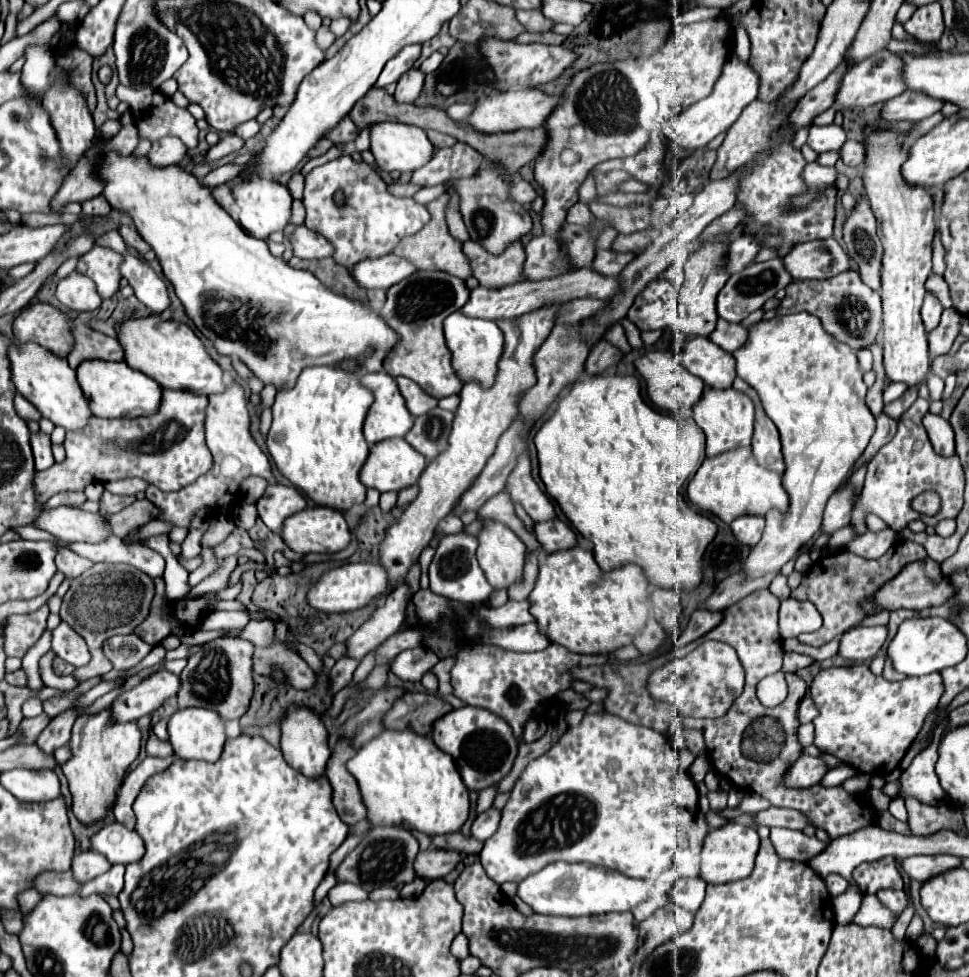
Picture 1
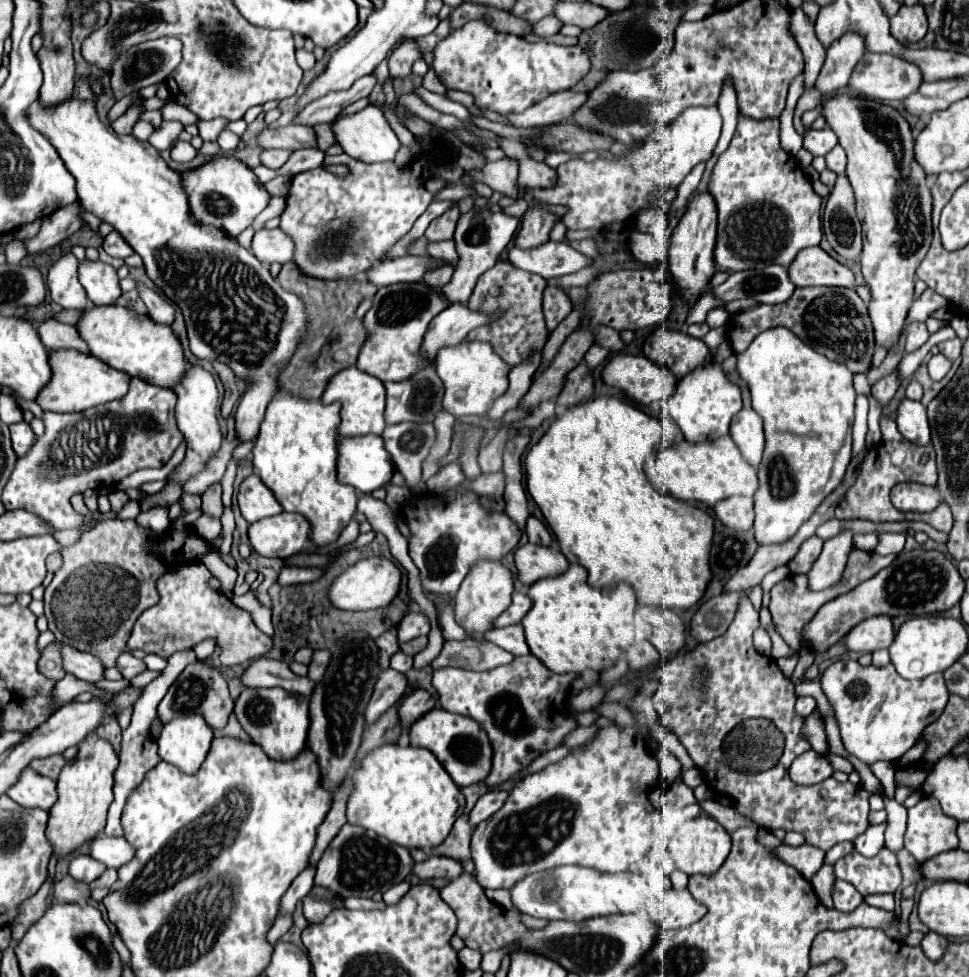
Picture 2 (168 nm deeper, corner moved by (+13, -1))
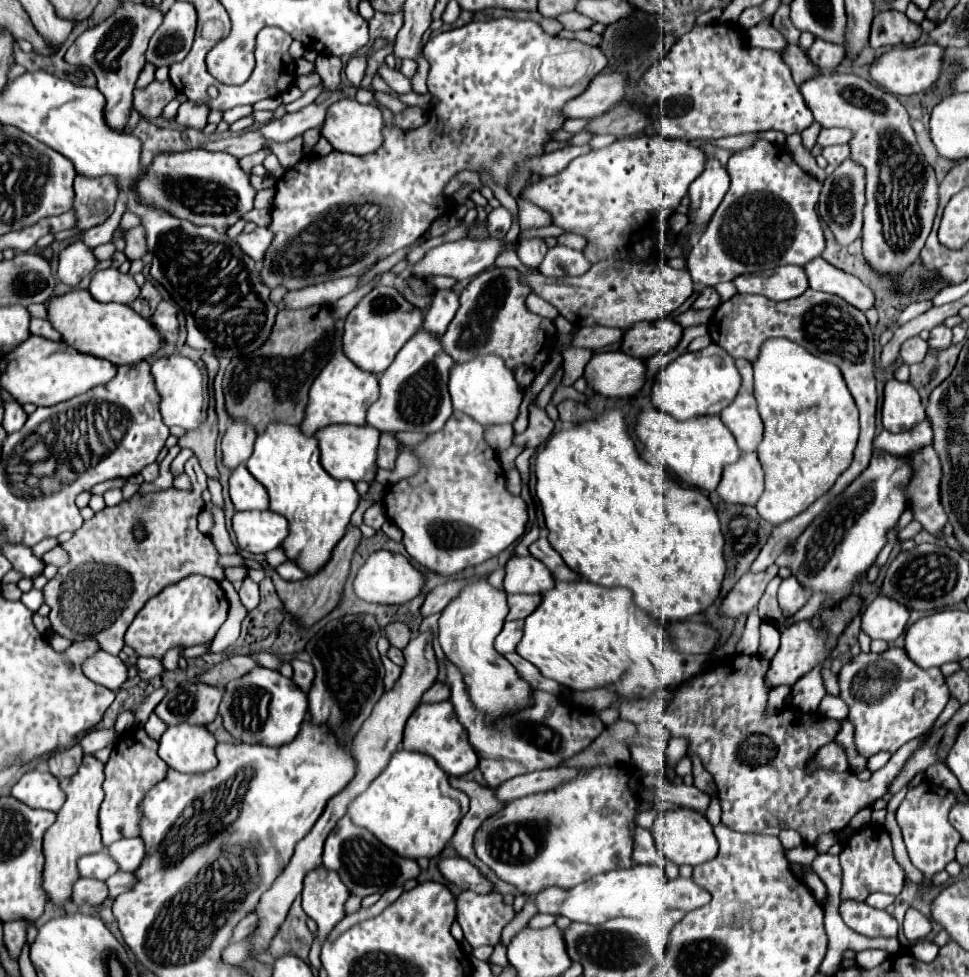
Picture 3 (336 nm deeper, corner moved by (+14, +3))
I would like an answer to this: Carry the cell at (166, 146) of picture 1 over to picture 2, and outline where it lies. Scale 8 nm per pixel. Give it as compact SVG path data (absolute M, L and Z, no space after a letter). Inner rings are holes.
M163 121L163 123L153 131L153 135L149 137L149 143L151 143L157 151L165 151L165 149L169 149L169 147L177 141L177 137L179 137L181 131L183 131L183 125L181 125L181 123L177 123L177 121Z

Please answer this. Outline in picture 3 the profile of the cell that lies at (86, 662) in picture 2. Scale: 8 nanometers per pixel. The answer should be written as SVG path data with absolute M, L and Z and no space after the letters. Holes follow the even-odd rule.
M98 651L84 665L84 675L112 691L118 691L128 681L128 667L120 661L120 657L110 655L106 651Z

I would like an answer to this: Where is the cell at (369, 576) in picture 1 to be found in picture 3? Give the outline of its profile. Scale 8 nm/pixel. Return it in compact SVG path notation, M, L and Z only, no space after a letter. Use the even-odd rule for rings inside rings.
M376 551L372 553L366 563L360 567L356 581L354 581L354 591L360 599L370 601L370 603L388 603L388 605L398 605L398 603L408 603L414 597L418 597L424 589L424 575L410 565L410 561L400 555L400 553L392 553L392 551Z

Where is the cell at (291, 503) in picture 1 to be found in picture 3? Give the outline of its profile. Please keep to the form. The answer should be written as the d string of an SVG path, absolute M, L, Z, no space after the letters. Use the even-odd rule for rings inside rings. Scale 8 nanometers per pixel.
M238 465L230 475L230 497L236 511L268 509L266 489L250 475L246 465Z

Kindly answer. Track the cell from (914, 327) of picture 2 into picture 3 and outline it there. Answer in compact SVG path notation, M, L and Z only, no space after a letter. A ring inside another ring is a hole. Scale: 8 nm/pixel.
M910 337L908 341L904 341L904 345L900 347L900 359L906 365L914 365L914 363L922 363L924 355L928 351L928 343L920 337Z

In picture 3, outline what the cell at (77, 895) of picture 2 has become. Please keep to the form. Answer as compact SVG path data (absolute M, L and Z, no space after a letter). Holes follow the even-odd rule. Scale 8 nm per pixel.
M78 879L74 885L72 903L74 905L100 905L108 899L108 887L98 879Z

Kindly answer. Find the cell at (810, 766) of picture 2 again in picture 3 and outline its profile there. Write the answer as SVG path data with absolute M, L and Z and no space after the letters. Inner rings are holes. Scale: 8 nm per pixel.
M836 741L824 745L824 749L820 749L820 753L812 759L810 767L812 769L818 769L818 767L822 767L822 769L836 769L836 771L848 771L850 769L846 751Z

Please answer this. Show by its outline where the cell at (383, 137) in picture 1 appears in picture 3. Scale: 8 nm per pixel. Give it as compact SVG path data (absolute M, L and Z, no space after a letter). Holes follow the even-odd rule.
M340 99L332 107L328 107L320 133L322 137L328 139L328 143L336 151L344 151L352 155L368 155L382 145L382 129L384 129L384 119L376 105L372 103L362 105L356 99Z

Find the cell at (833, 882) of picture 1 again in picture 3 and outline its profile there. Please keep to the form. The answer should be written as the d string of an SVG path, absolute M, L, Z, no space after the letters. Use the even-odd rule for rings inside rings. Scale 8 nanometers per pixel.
M844 901L840 905L840 915L844 923L866 937L897 937L898 923L892 915L880 909L872 909L866 903Z

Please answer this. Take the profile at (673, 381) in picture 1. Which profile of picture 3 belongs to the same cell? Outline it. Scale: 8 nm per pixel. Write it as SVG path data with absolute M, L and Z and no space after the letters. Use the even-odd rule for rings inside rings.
M598 351L584 369L590 389L602 397L632 397L644 385L644 361L622 351Z

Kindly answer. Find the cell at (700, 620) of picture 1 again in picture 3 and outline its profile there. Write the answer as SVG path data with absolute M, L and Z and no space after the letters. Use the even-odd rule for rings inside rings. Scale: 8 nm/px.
M770 565L762 573L746 573L734 585L734 589L726 595L726 599L722 601L720 611L724 615L730 615L730 617L738 617L742 613L752 611L758 605L766 585L776 577L776 573L778 573L778 565Z

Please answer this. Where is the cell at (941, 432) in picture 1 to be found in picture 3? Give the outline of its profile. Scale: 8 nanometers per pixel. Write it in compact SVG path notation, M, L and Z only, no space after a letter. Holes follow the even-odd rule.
M888 379L884 387L882 425L890 433L902 433L926 417L918 391L910 383Z

